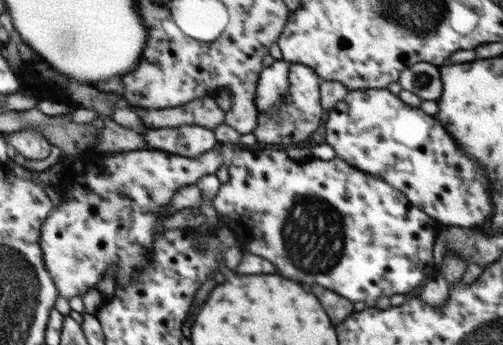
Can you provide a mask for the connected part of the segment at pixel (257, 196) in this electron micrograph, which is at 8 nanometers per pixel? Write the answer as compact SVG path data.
M237 146L236 151L233 151L231 165L229 165L229 180L221 184L215 196L211 198L211 205L213 205L213 209L217 211L219 216L223 215L223 217L239 221L241 226L244 226L245 232L251 233L253 241L261 239L261 243L251 243L249 251L269 259L275 265L277 273L281 273L287 279L299 281L299 283L309 283L309 285L311 283L319 283L321 287L331 289L337 295L347 297L349 301L367 301L367 307L371 307L376 305L377 298L391 297L395 293L405 295L418 285L421 285L421 281L425 282L429 277L435 276L439 272L440 267L435 264L433 259L433 244L436 242L441 226L436 220L421 211L421 208L415 207L405 197L405 194L393 188L391 184L385 182L381 177L360 171L338 157L330 161L315 158L300 162L293 161L288 156L285 149L273 149L271 146L256 146L254 148Z

